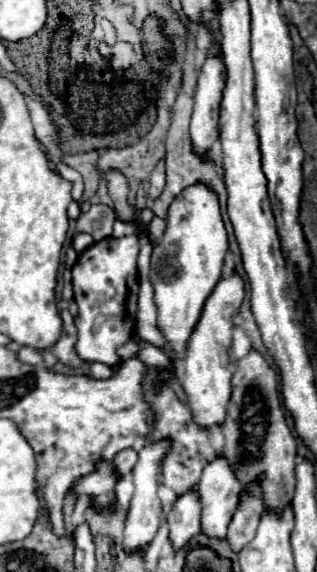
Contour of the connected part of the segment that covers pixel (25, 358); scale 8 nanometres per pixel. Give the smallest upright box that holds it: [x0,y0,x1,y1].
[18,348,42,364]

